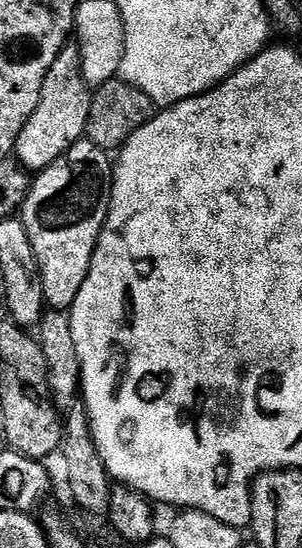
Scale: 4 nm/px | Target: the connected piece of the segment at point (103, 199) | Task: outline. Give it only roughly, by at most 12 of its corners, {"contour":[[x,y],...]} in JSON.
{"contour":[[86,138],[33,177],[20,219],[51,309],[71,308],[110,213]]}

